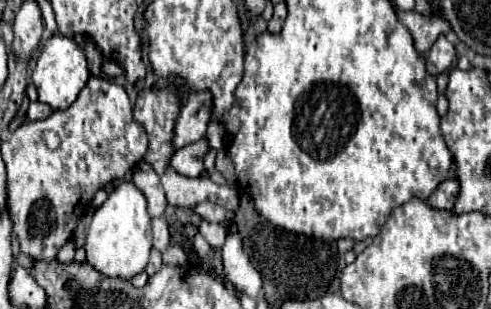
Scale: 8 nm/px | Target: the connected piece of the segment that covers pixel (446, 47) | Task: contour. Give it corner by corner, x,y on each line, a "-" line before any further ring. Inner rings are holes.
441,35
433,43
431,51
427,53
427,71
429,71
429,75
435,75
435,77
441,75
443,71
447,71
451,67
453,59
455,59
455,45
449,43
445,39
445,35

